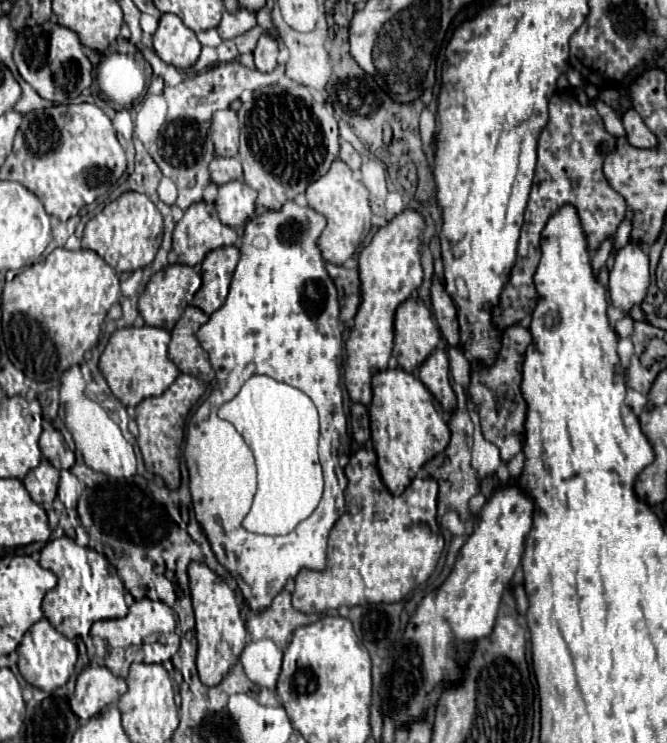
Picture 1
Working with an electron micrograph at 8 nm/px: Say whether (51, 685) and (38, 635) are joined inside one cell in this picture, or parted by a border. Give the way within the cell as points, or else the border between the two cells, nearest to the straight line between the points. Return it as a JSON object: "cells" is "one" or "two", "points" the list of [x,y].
{"cells":"one","points":[[50,684],[45,669]]}

